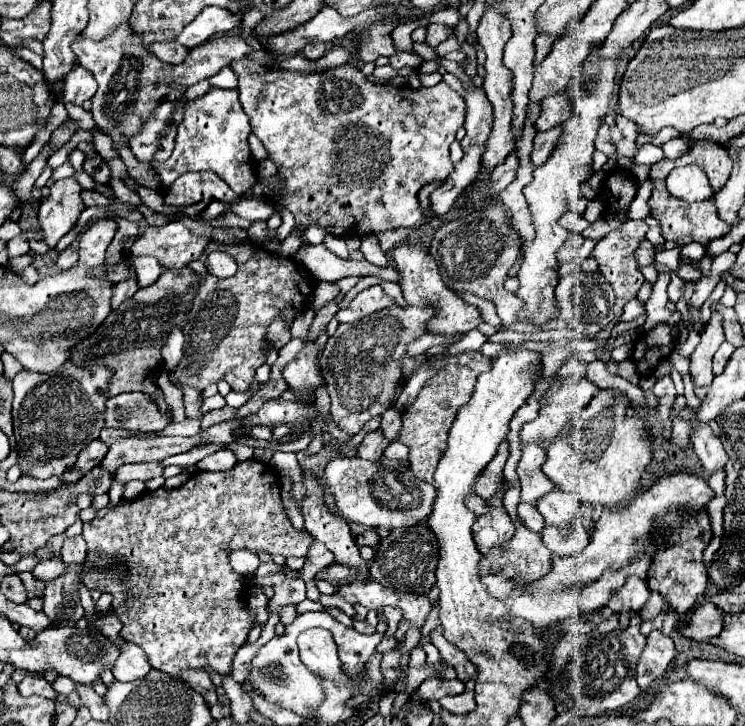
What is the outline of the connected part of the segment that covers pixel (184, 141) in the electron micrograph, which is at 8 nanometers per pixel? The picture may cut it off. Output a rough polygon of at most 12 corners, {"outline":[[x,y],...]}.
{"outline":[[236,89],[184,107],[174,153],[152,163],[168,189],[208,169],[236,195],[258,181]]}

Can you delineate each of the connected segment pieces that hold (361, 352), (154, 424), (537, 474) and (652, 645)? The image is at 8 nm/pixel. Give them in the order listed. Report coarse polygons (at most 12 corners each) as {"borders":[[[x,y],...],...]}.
{"borders":[[[430,307],[344,323],[320,355],[334,423],[356,435],[418,367]],[[142,393],[106,401],[104,427],[152,433],[168,417]],[[542,443],[522,447],[518,463],[522,503],[536,501],[554,485],[540,469]],[[652,631],[636,665],[646,689],[662,677],[676,651],[672,639]]]}

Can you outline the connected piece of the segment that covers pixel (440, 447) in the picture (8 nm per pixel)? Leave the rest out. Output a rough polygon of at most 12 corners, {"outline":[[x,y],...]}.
{"outline":[[490,359],[430,361],[436,375],[404,409],[412,473],[432,483],[458,407]]}

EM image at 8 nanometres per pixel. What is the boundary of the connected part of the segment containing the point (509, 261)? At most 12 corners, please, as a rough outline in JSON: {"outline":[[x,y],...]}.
{"outline":[[502,201],[444,223],[430,243],[452,291],[488,299],[512,325],[504,291],[520,233]]}

